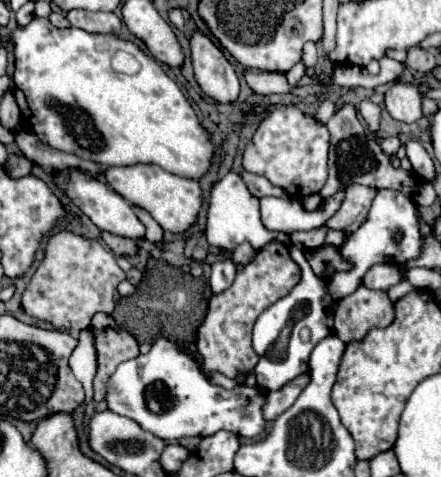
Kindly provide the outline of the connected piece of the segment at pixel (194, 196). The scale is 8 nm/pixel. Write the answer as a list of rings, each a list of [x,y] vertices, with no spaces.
[[[132,164],[132,166],[108,166],[102,170],[108,186],[116,190],[130,204],[144,208],[150,216],[168,232],[184,232],[188,230],[202,206],[202,190],[198,180],[182,178],[162,170],[156,164]]]

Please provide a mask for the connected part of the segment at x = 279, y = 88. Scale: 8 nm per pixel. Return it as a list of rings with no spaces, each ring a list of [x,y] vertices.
[[[244,70],[244,78],[256,94],[286,94],[294,88],[294,86],[288,84],[284,74],[276,74],[276,72],[256,74],[256,72],[250,72],[250,70]]]

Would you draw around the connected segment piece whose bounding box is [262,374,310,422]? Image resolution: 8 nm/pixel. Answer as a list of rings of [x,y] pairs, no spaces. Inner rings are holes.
[[[300,374],[300,376],[296,376],[294,380],[290,380],[284,388],[274,390],[274,392],[268,392],[268,394],[266,394],[264,408],[262,408],[264,420],[266,420],[266,422],[272,422],[272,420],[276,420],[284,410],[288,410],[288,408],[294,404],[294,400],[300,396],[300,392],[306,388],[308,380],[310,380],[310,374]]]

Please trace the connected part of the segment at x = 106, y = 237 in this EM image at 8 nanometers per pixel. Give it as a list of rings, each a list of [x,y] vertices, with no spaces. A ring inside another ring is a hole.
[[[100,232],[102,234],[102,240],[104,244],[114,252],[114,254],[126,254],[126,256],[132,256],[136,254],[136,242],[130,240],[130,238],[122,238],[122,236],[114,236],[110,232]]]

